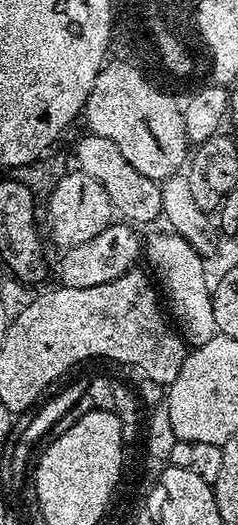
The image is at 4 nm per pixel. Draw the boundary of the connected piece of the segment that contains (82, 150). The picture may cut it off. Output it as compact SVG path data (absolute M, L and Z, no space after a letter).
M85 134L78 140L74 148L74 156L78 159L77 171L88 174L88 178L96 178L100 186L104 186L104 194L108 194L111 209L118 212L123 221L131 225L150 224L162 216L162 185L159 181L148 178L120 154L120 146L110 138L100 138L93 134Z

